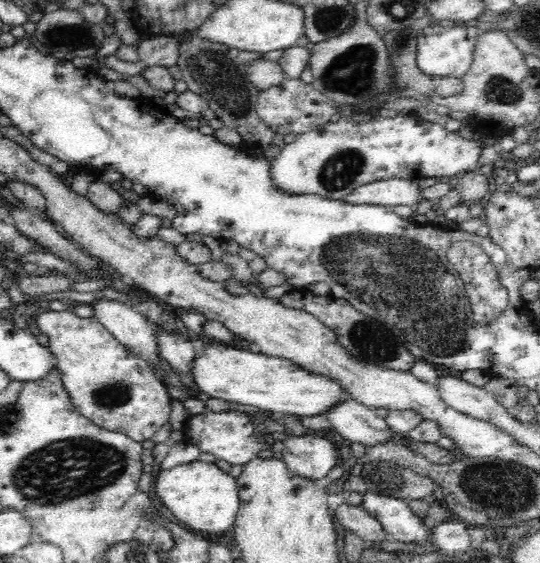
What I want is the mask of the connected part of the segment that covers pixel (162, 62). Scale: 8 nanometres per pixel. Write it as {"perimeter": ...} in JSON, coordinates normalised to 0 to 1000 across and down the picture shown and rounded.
{"perimeter":[[[263,64],[254,82],[257,112],[306,121],[328,115],[333,78],[333,69],[319,64]]]}

